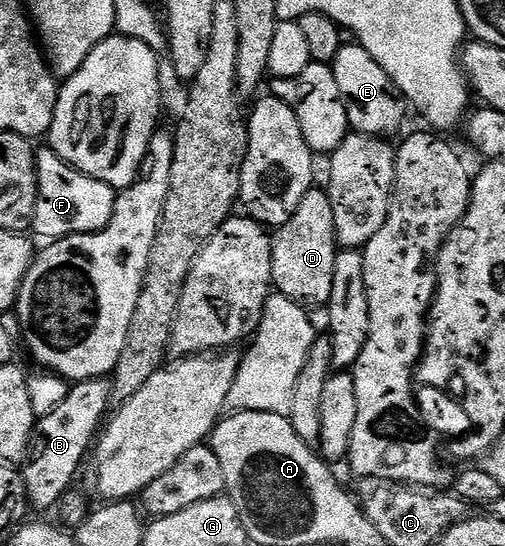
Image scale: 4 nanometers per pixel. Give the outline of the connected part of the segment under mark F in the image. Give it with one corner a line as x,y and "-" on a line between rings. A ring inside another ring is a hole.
52,149
44,150
37,151
37,208
32,230
38,231
45,241
102,231
111,221
118,192
103,181
70,167

